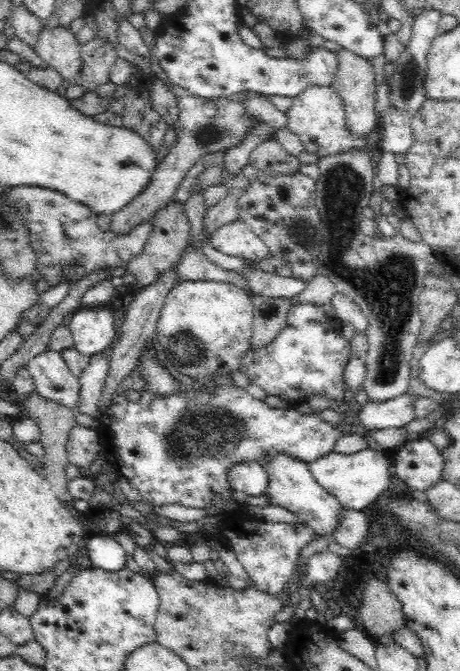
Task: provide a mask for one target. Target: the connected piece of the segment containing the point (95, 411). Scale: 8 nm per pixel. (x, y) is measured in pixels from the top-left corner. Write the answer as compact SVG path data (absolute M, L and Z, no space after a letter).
M98 352L88 358L88 364L79 376L81 384L80 400L76 413L87 414L92 418L100 419L98 404L104 386L104 380L109 370L109 357L107 352Z

